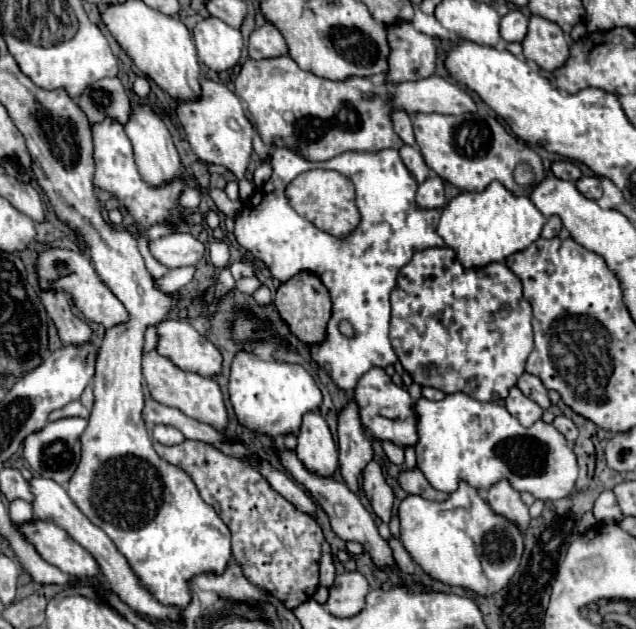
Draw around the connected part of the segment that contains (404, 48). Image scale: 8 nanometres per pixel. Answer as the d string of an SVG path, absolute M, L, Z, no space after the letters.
M398 19L386 27L388 33L388 83L402 83L408 79L424 79L436 71L440 39L414 31L410 21Z

